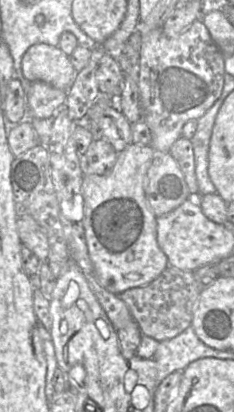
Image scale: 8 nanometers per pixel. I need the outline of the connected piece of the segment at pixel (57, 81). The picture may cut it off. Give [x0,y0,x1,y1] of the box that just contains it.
[21,43,77,90]

